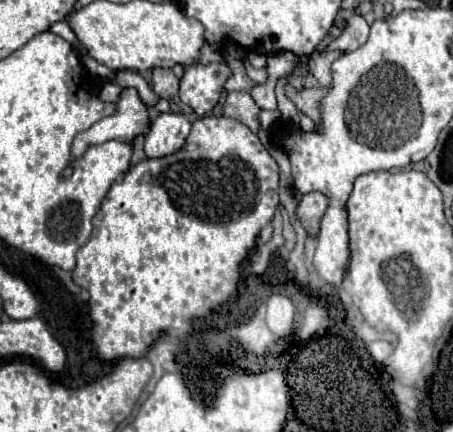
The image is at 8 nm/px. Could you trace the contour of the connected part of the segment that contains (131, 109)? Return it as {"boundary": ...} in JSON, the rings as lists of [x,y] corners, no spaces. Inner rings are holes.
{"boundary":[[[124,89],[118,99],[116,115],[104,117],[94,123],[90,129],[76,135],[72,145],[72,157],[78,159],[90,145],[98,145],[110,139],[118,141],[132,141],[136,135],[148,131],[148,115],[146,105],[132,89]]]}

